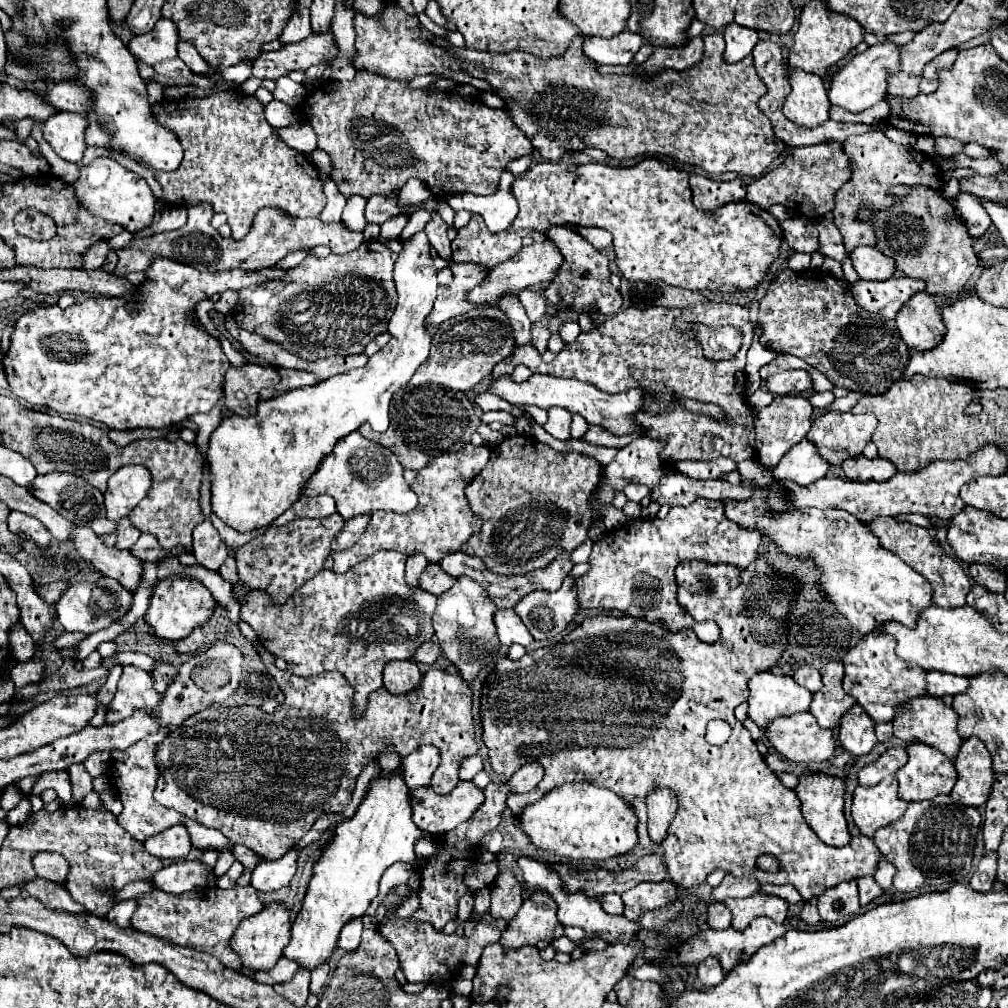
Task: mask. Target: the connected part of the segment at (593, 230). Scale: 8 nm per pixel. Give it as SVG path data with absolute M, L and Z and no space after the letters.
M577 227L577 233L583 235L599 251L611 245L611 233L605 231L605 229L599 229L599 227Z

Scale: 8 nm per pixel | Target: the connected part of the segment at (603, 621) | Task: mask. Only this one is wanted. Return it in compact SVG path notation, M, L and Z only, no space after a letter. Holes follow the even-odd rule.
M757 559L755 563L751 563L745 571L733 567L733 565L711 565L711 563L705 563L705 561L685 561L683 565L677 567L677 583L679 583L679 591L677 591L677 599L679 603L683 603L683 607L693 615L695 621L707 621L707 619L713 619L719 629L721 629L721 637L719 641L715 643L705 643L701 641L693 629L683 629L683 631L677 631L677 633L671 633L667 631L661 623L647 623L645 619L633 619L633 617L607 617L607 615L597 615L597 617L587 617L579 627L575 627L563 641L559 643L553 643L549 647L541 647L537 651L531 651L531 653L525 653L519 661L513 661L509 657L501 657L495 665L495 669L489 673L489 677L485 679L483 683L483 693L481 693L481 709L479 709L479 717L481 717L481 727L483 727L483 743L489 751L489 761L491 761L491 767L495 771L495 775L499 777L499 781L509 781L509 777L521 767L521 765L527 765L529 761L537 761L543 765L545 769L545 777L543 781L537 785L537 789L527 794L512 794L507 799L507 805L511 809L513 815L519 815L521 809L533 801L537 801L541 795L545 795L549 789L561 785L561 783L567 783L567 781L587 781L587 783L593 783L597 787L607 787L611 789L613 793L617 793L621 799L625 799L629 805L633 805L635 799L645 799L651 791L655 791L657 787L669 787L677 793L677 799L679 799L679 813L677 817L673 819L673 825L669 827L669 833L663 841L663 857L665 857L665 863L667 863L667 871L669 871L669 879L679 885L679 887L695 887L699 883L705 881L705 877L715 871L715 869L723 869L731 875L737 875L737 877L743 877L743 875L753 875L759 883L773 883L773 885L793 885L803 901L811 901L815 897L819 897L821 893L825 893L827 889L839 885L841 881L855 881L859 877L867 877L871 875L879 861L883 859L883 853L877 849L873 837L867 837L867 835L857 835L857 837L851 837L849 845L845 847L831 847L831 845L825 845L811 829L809 825L805 823L803 815L801 815L801 801L799 797L795 795L793 789L787 789L779 777L767 769L761 753L757 751L757 745L755 741L751 739L749 731L735 719L735 707L743 701L747 701L747 681L751 675L755 673L761 673L761 671L767 671L775 665L775 661L781 657L781 653L785 651L785 645L787 645L787 631L783 629L783 625L779 621L783 621L791 609L789 601L791 601L791 595L793 589L789 589L789 581L777 581L775 577L775 571L763 561L763 559ZM705 573L715 573L715 589L713 593L705 593L707 589L707 583L703 581L703 575ZM711 719L727 719L729 725L731 725L731 737L725 745L721 747L715 747L711 743L705 741L705 727ZM759 853L773 853L777 855L777 859L781 861L781 871L777 875L769 875L769 873L763 873L755 867L755 859Z

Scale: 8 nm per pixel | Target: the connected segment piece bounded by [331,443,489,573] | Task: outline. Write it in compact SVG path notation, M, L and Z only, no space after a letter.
M471 443L463 445L463 449L457 453L441 453L433 457L433 461L429 461L429 465L425 465L425 469L417 473L417 479L411 485L411 489L419 497L419 505L413 509L413 513L401 513L401 515L399 513L373 513L369 527L365 529L365 533L359 537L359 541L353 547L331 553L333 557L331 571L345 573L355 563L367 559L379 549L393 549L405 555L423 553L429 563L437 563L443 555L459 551L465 545L465 541L473 533L477 533L477 529L481 527L481 517L477 517L471 511L465 499L465 493L463 493L465 479L473 479L488 461L489 447L487 445L475 447Z

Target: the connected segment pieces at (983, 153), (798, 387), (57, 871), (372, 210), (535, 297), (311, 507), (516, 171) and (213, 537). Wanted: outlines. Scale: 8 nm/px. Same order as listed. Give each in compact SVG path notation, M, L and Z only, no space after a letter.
M967 143L963 145L963 153L971 159L979 159L979 157L989 157L989 151L977 143Z
M789 369L767 377L765 385L767 385L767 391L773 395L793 395L793 393L807 391L811 387L811 379L801 369Z
M49 851L35 853L33 855L33 867L35 867L35 873L39 877L55 881L55 883L65 881L67 871L69 871L69 865L67 865L65 857L61 857L59 853L49 853Z
M373 195L367 199L367 209L365 209L365 219L367 223L385 223L387 219L395 217L399 213L399 207L397 207L397 195L391 195L391 197L381 197L381 195Z
M523 289L519 293L519 299L529 315L529 319L535 323L535 321L541 321L545 317L545 309L547 309L547 299L531 289Z
M317 495L317 497L299 497L287 511L285 515L277 517L277 521L273 521L271 525L281 525L281 523L289 523L293 519L301 519L301 517L309 517L309 519L325 519L331 517L333 513L337 513L335 501L329 495Z
M525 155L525 157L521 157L519 161L511 161L511 163L507 165L507 171L513 173L513 177L521 177L521 175L525 175L527 169L531 167L531 161L533 161L533 157L531 157L531 155Z
M205 519L201 525L193 529L193 555L203 567L213 571L217 571L229 555L217 529L209 519Z

